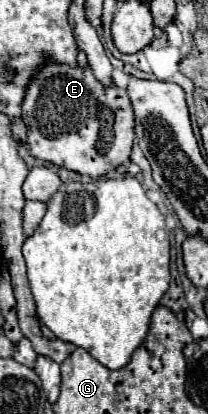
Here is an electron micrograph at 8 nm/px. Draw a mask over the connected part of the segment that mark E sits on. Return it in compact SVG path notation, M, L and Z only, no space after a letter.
M46 65L28 85L22 119L28 127L32 157L50 161L68 171L98 179L128 161L134 141L134 115L126 89L100 87L90 67Z

